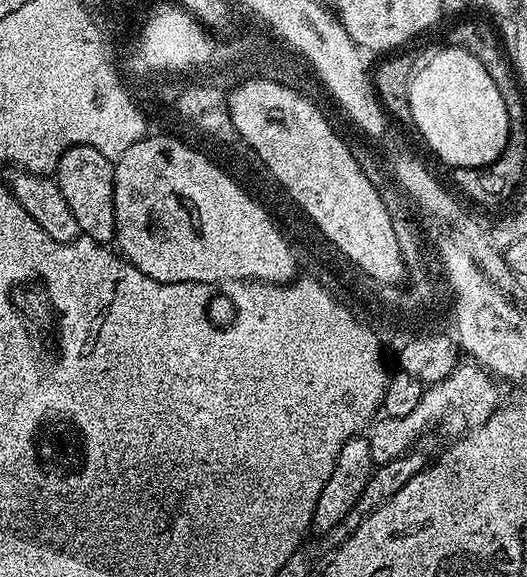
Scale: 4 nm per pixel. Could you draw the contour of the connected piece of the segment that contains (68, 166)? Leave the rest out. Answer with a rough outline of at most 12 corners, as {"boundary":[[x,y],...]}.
{"boundary":[[94,146],[68,148],[54,179],[81,233],[116,238],[115,167]]}

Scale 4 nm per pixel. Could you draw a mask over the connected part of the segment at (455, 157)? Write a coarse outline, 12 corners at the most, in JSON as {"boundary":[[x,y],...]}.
{"boundary":[[444,48],[413,71],[411,127],[449,169],[508,147],[482,62]]}

